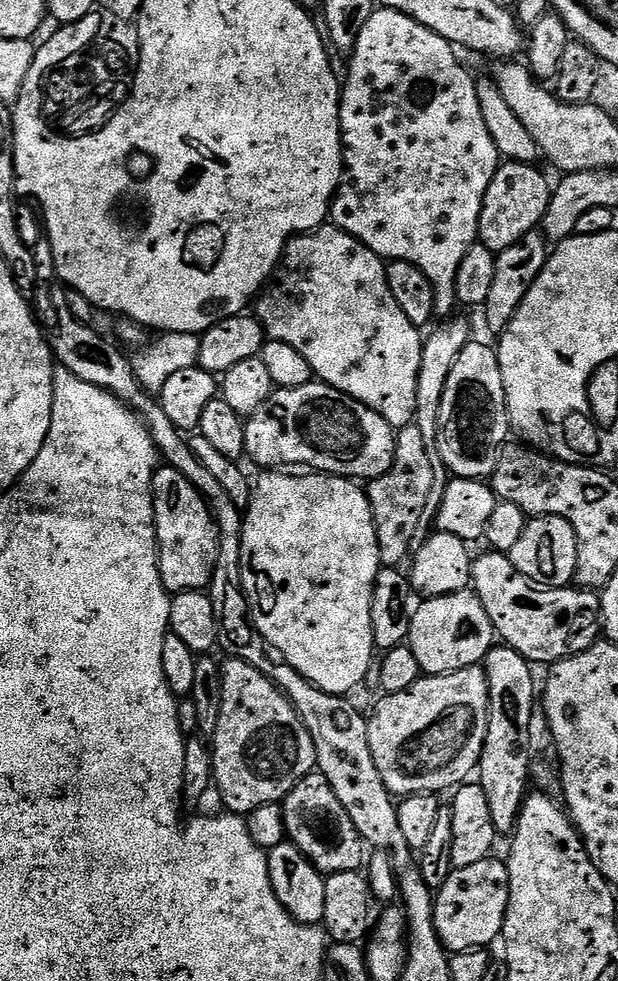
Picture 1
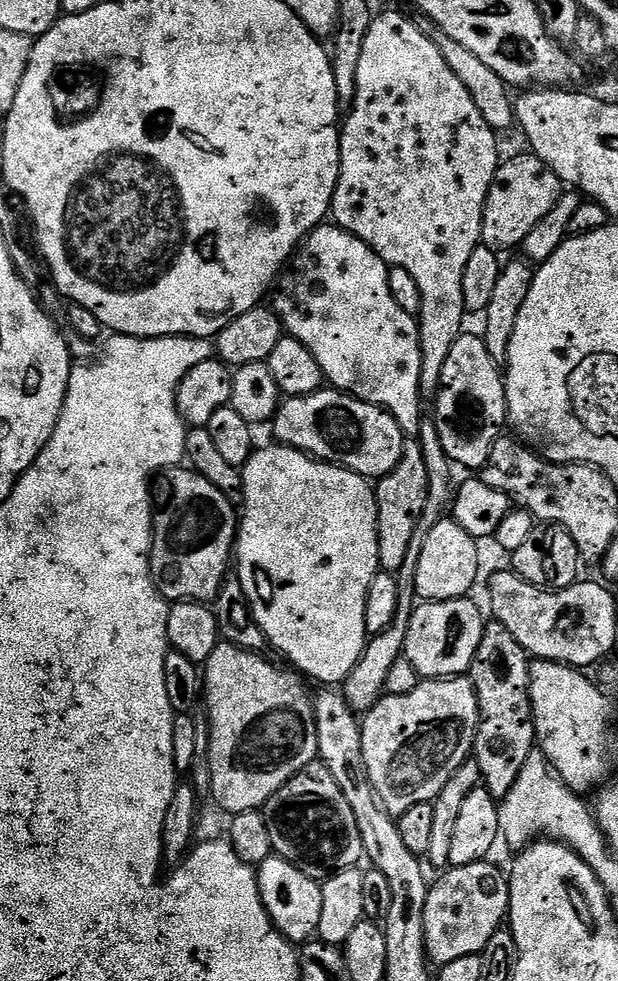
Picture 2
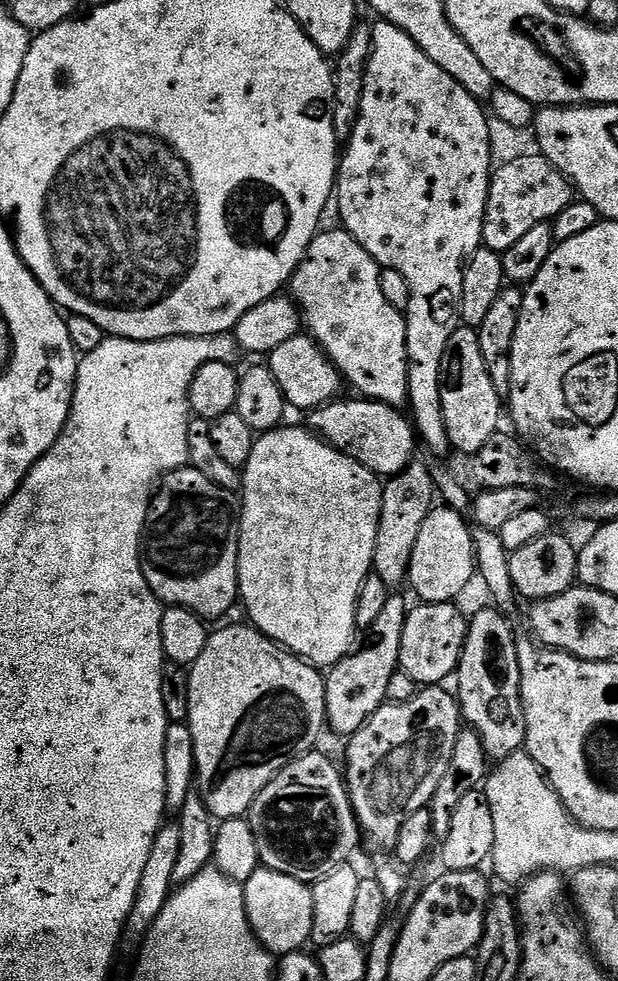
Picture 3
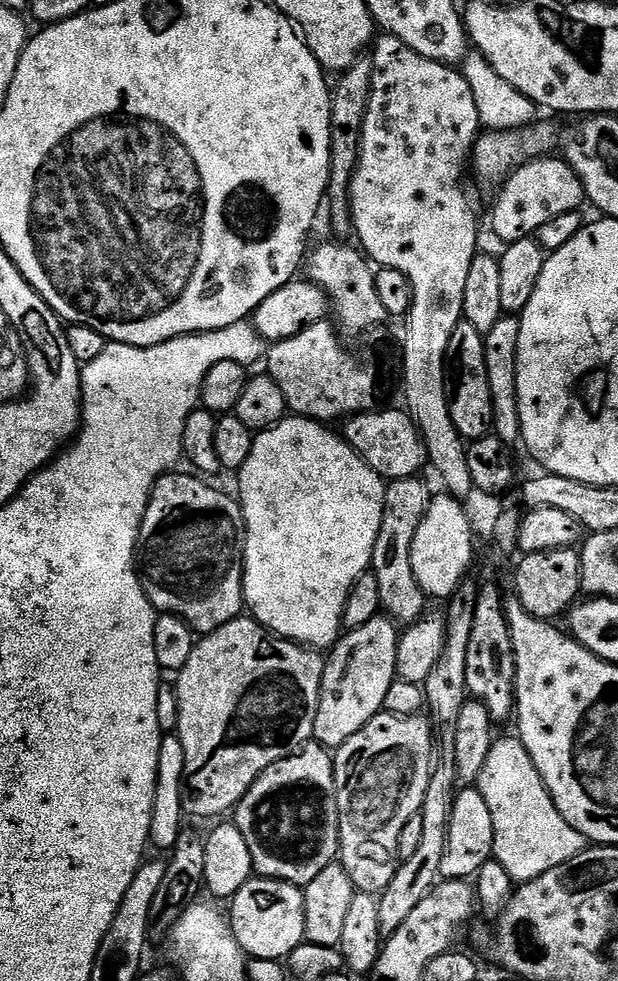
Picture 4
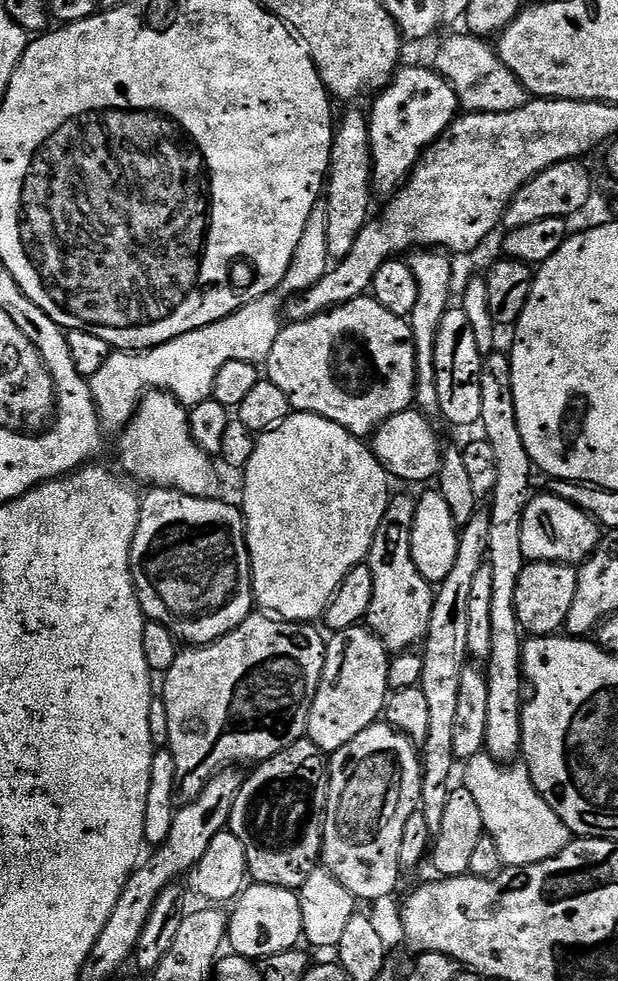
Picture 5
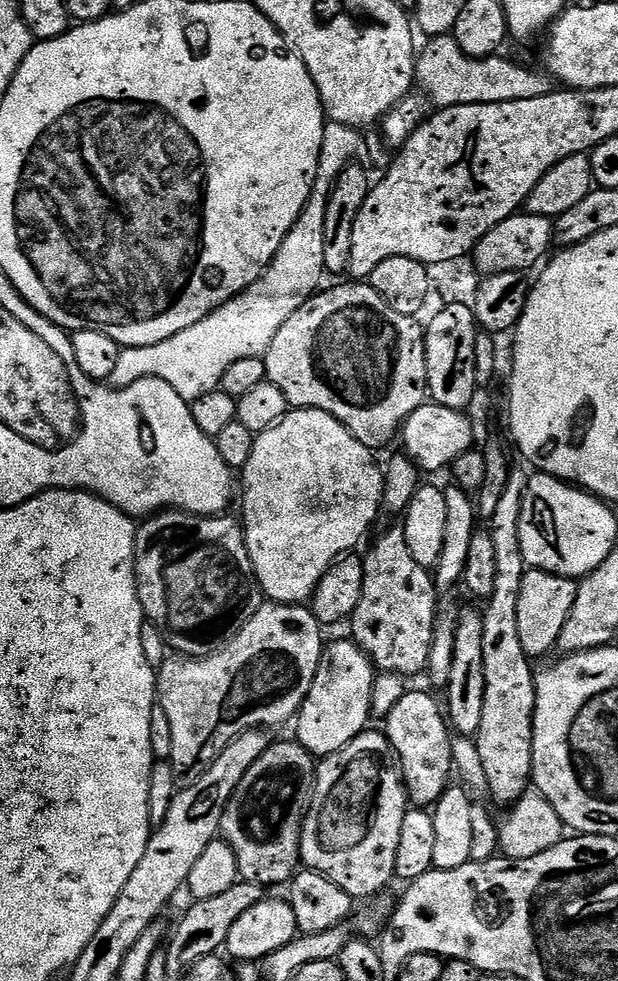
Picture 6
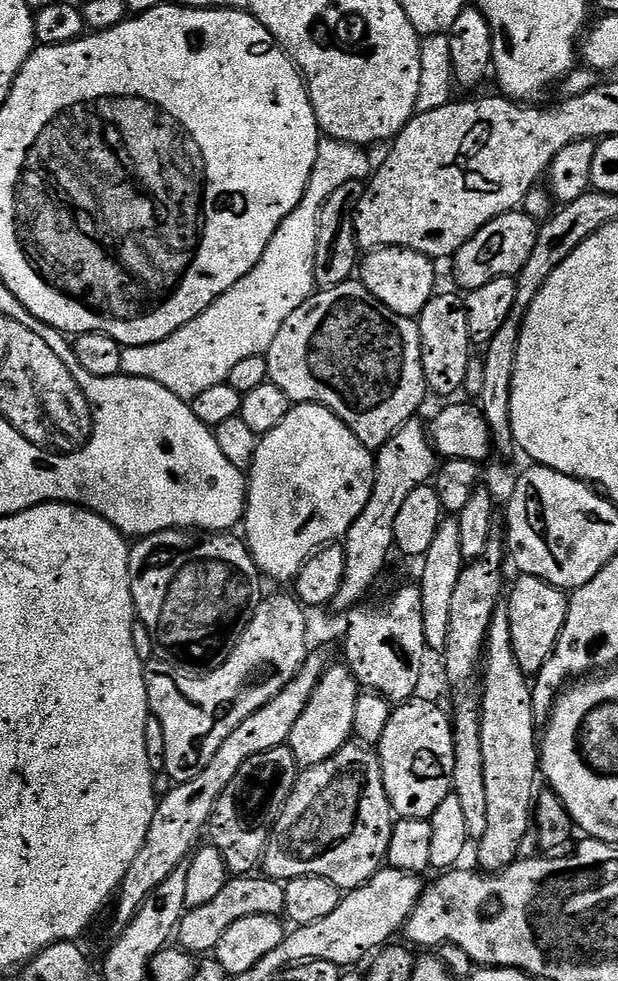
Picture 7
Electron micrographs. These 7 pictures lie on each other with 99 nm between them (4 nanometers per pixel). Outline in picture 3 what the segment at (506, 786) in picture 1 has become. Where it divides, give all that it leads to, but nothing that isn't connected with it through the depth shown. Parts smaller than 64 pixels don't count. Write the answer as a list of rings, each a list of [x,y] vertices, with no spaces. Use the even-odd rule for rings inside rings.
[[[495,607],[471,613],[460,664],[456,667],[455,695],[460,702],[463,723],[478,734],[489,761],[499,762],[525,747],[526,718],[520,697],[517,633],[512,633],[503,611]]]

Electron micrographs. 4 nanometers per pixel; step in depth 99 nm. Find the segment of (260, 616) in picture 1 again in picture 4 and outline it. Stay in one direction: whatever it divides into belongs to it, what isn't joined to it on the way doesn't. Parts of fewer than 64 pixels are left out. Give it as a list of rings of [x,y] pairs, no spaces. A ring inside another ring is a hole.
[[[289,415],[280,420],[273,428],[266,428],[255,433],[250,450],[250,458],[239,468],[240,496],[238,503],[244,511],[244,534],[242,547],[244,549],[244,603],[251,619],[267,628],[269,632],[281,636],[283,640],[292,640],[295,644],[307,646],[313,650],[328,650],[340,639],[344,622],[344,607],[346,598],[358,582],[363,572],[372,566],[372,551],[378,542],[378,530],[382,526],[384,513],[384,489],[386,481],[363,458],[356,453],[343,435],[331,432],[331,427],[325,426],[319,420],[310,420],[306,416]]]

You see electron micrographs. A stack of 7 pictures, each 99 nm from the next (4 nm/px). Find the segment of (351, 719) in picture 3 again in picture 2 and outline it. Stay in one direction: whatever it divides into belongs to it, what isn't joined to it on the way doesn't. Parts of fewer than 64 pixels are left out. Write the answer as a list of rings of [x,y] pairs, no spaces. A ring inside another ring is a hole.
[[[421,419],[418,443],[422,450],[422,458],[426,462],[426,474],[428,475],[426,506],[424,507],[424,513],[416,521],[411,558],[406,562],[402,562],[399,572],[395,573],[400,593],[398,594],[398,610],[394,622],[385,632],[369,639],[368,643],[364,645],[364,652],[360,656],[360,661],[344,679],[342,691],[345,698],[348,699],[349,706],[354,710],[370,709],[380,701],[381,696],[385,695],[384,687],[386,686],[386,678],[390,674],[390,666],[394,666],[394,662],[401,659],[404,651],[404,635],[410,626],[410,618],[414,611],[414,605],[418,600],[416,595],[418,566],[415,560],[422,558],[422,546],[426,542],[426,534],[430,534],[430,530],[434,530],[434,526],[438,526],[440,519],[449,511],[450,501],[454,496],[454,484],[448,481],[452,476],[451,470],[453,471],[453,469],[450,467],[446,450],[442,450],[442,442],[438,438],[435,419]]]

